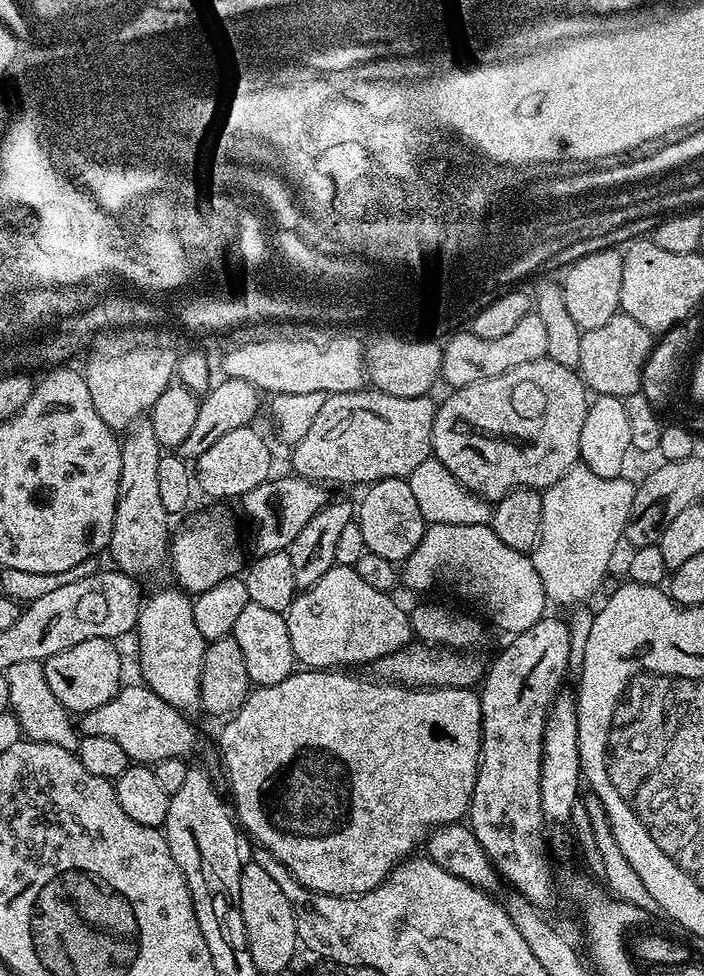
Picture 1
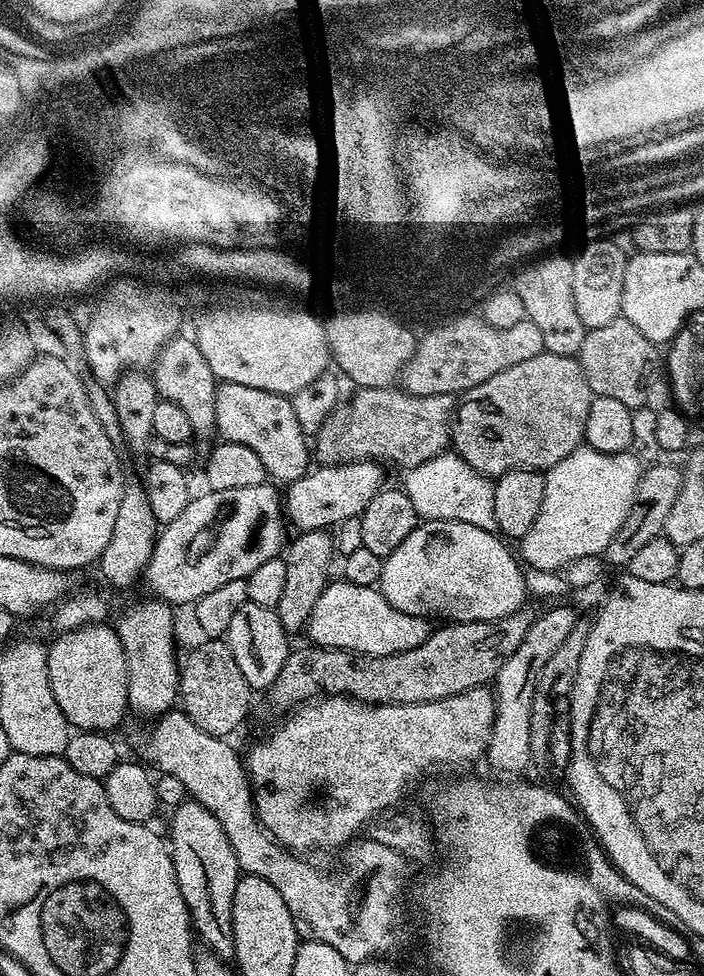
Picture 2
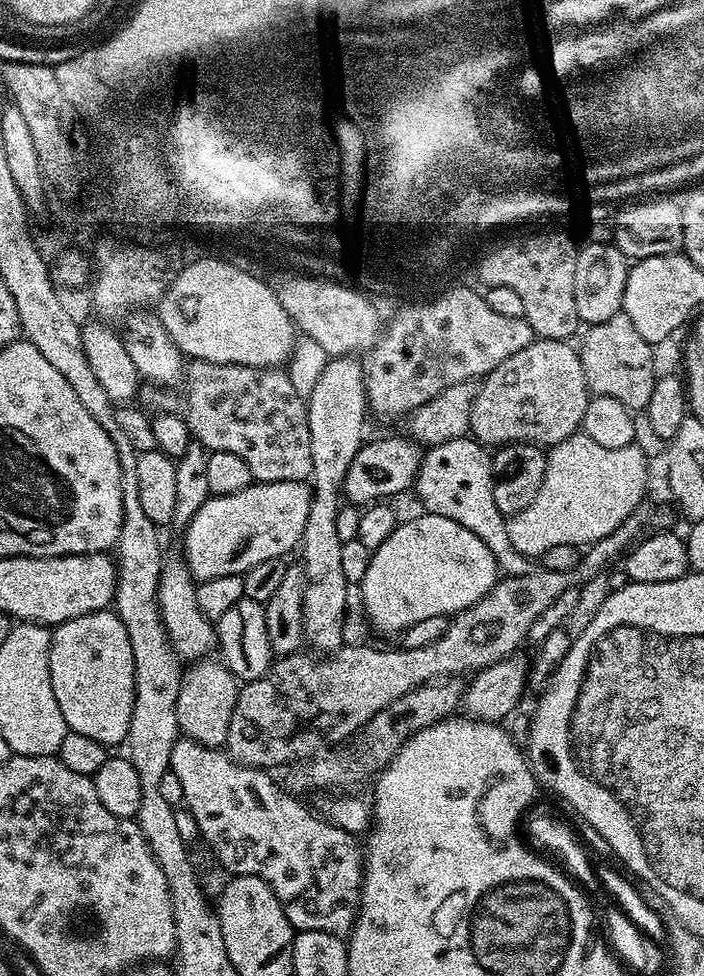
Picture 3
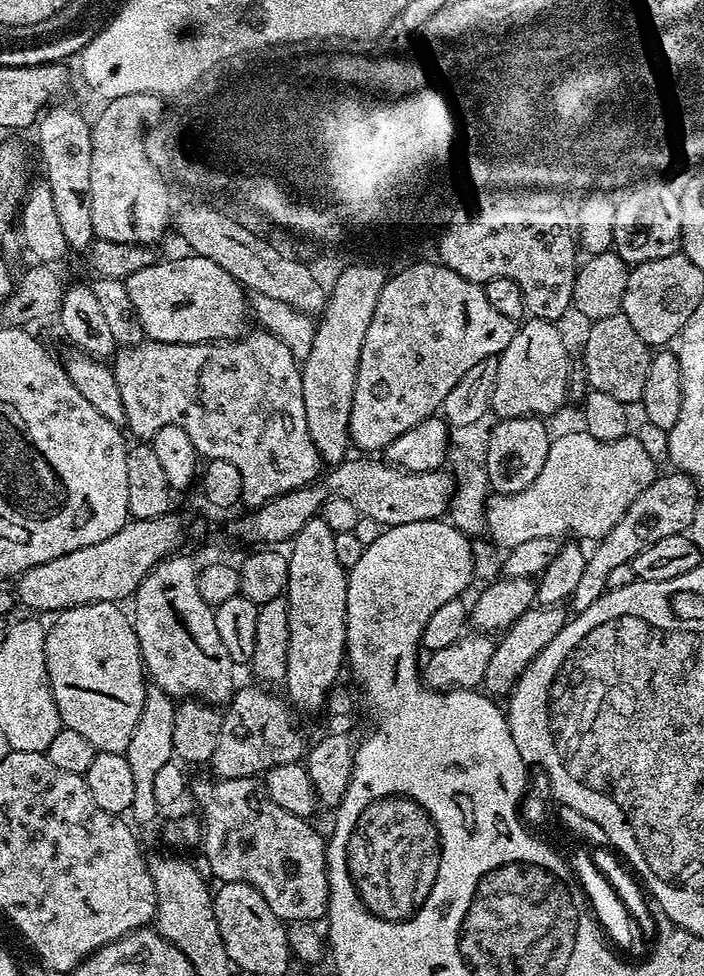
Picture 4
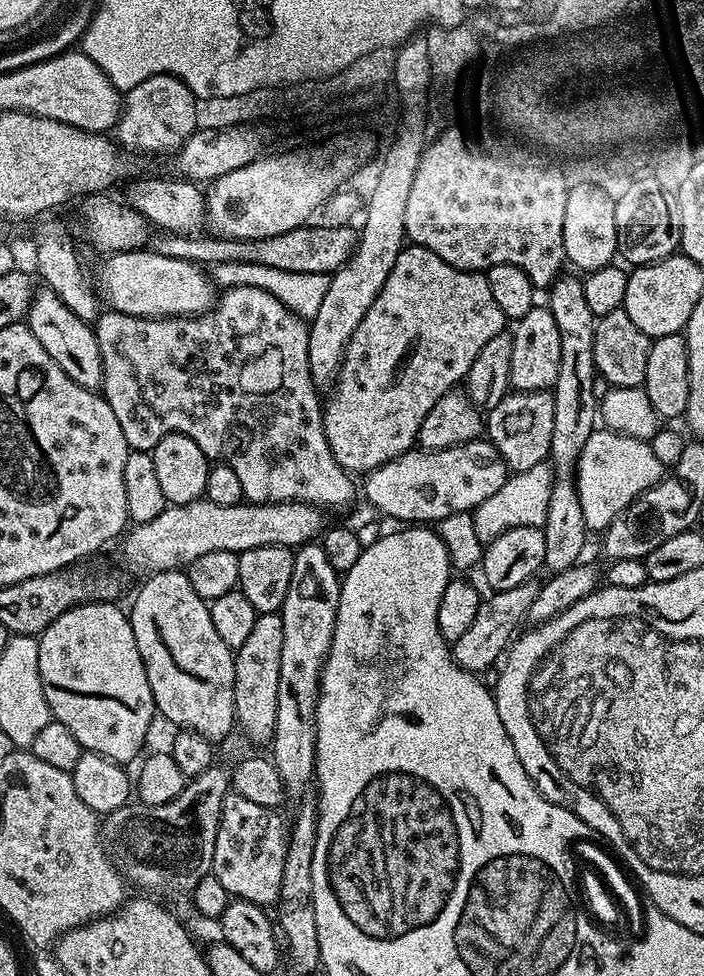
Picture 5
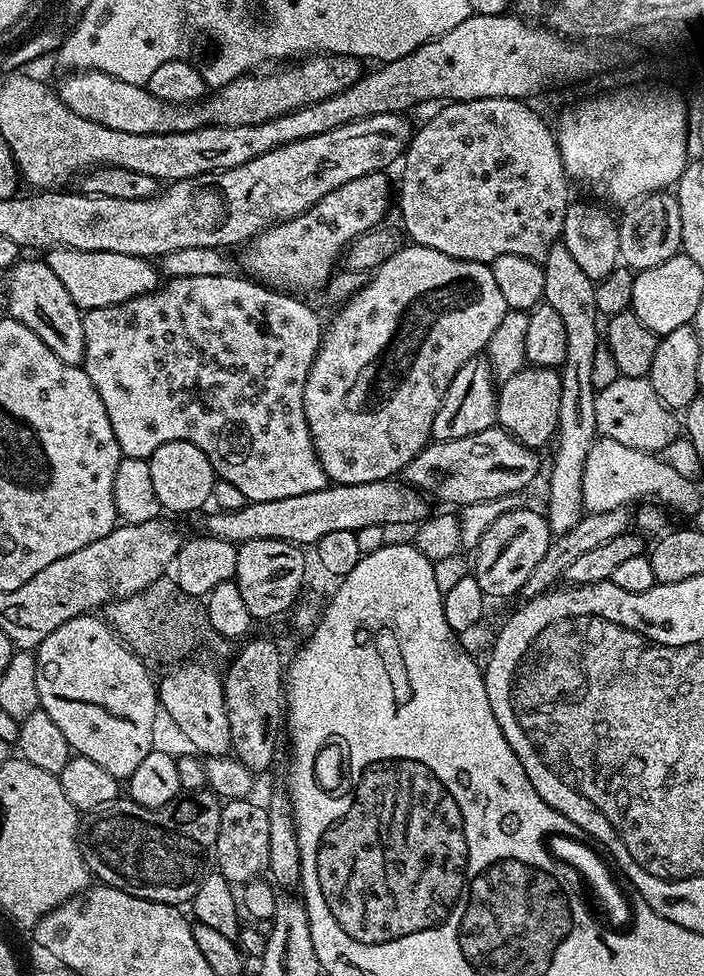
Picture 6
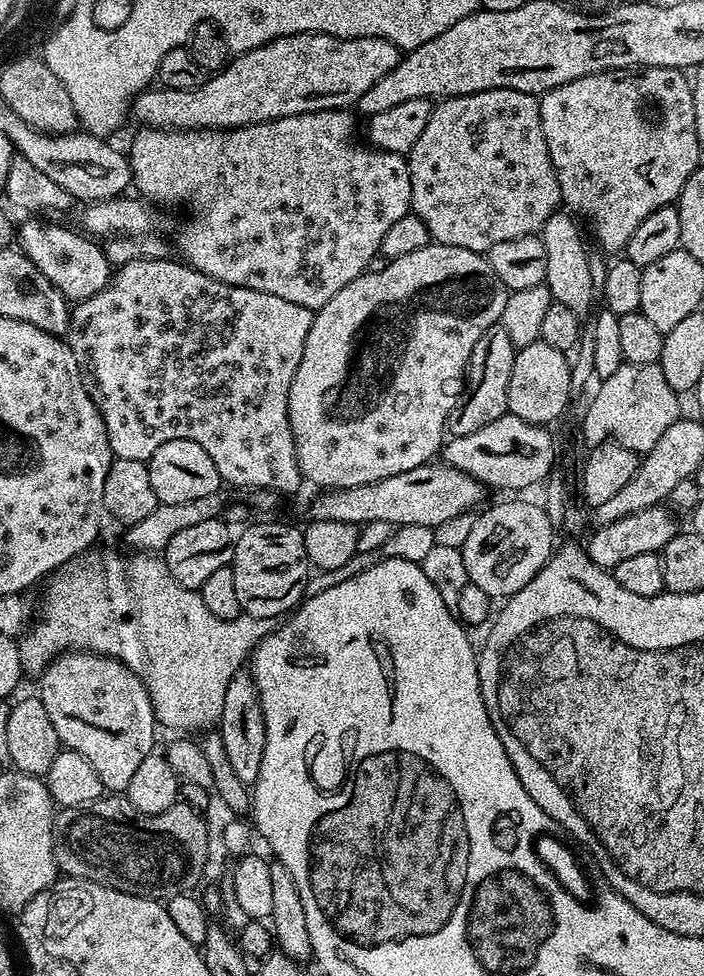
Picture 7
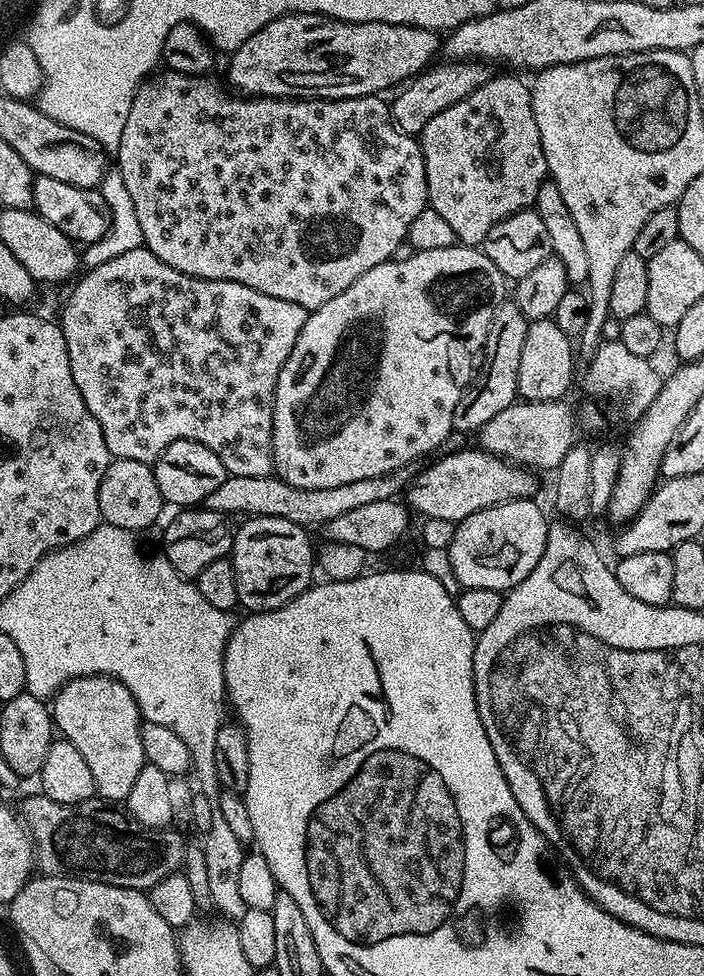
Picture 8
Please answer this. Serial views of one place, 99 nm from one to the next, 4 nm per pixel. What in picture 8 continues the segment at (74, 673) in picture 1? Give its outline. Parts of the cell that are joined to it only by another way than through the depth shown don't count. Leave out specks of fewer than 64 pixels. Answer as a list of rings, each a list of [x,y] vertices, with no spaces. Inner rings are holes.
[[[75,676],[51,697],[50,711],[52,723],[58,729],[59,735],[69,740],[77,748],[78,754],[86,758],[86,766],[90,766],[90,774],[94,774],[97,793],[108,802],[127,801],[130,789],[138,778],[138,770],[142,770],[146,763],[140,733],[142,717],[134,702],[134,694],[130,694],[130,690],[122,682],[109,676]]]

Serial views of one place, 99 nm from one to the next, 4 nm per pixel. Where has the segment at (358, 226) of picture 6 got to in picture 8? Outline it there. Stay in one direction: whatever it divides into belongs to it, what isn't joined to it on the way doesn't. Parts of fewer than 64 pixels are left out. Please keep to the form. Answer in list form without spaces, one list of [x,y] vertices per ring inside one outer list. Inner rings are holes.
[[[163,71],[147,77],[134,94],[126,126],[122,126],[122,142],[114,153],[114,164],[134,202],[143,247],[162,258],[166,266],[174,266],[174,270],[182,270],[182,274],[207,280],[242,282],[242,286],[262,290],[262,294],[270,294],[270,298],[298,302],[298,306],[311,310],[330,302],[330,298],[338,298],[338,294],[362,278],[366,270],[374,270],[374,266],[385,264],[399,253],[396,251],[400,243],[403,245],[407,241],[410,224],[428,207],[426,162],[419,139],[396,127],[387,99],[380,96],[341,100],[279,100],[269,96],[245,98],[233,94],[223,83],[220,85],[218,81],[211,80],[213,77],[208,74],[184,76],[180,72]]]

